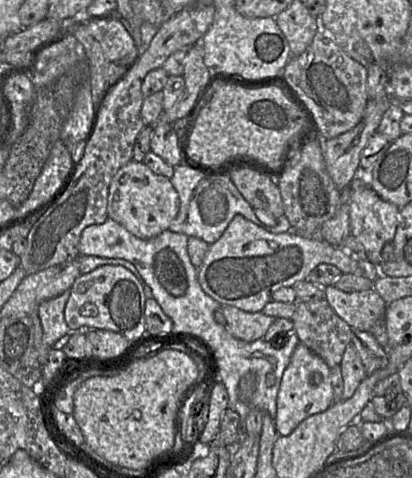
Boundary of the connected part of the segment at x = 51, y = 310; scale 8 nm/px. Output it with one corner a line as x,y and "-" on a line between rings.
67,289
60,295
46,300
38,306
44,344
49,347
53,347
57,340
70,331
64,318
64,309
70,293
70,289

